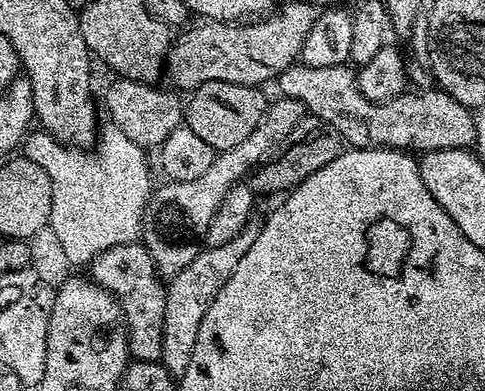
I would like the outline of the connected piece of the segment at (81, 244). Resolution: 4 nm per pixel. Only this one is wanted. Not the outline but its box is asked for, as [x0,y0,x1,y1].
[21,127,152,266]

